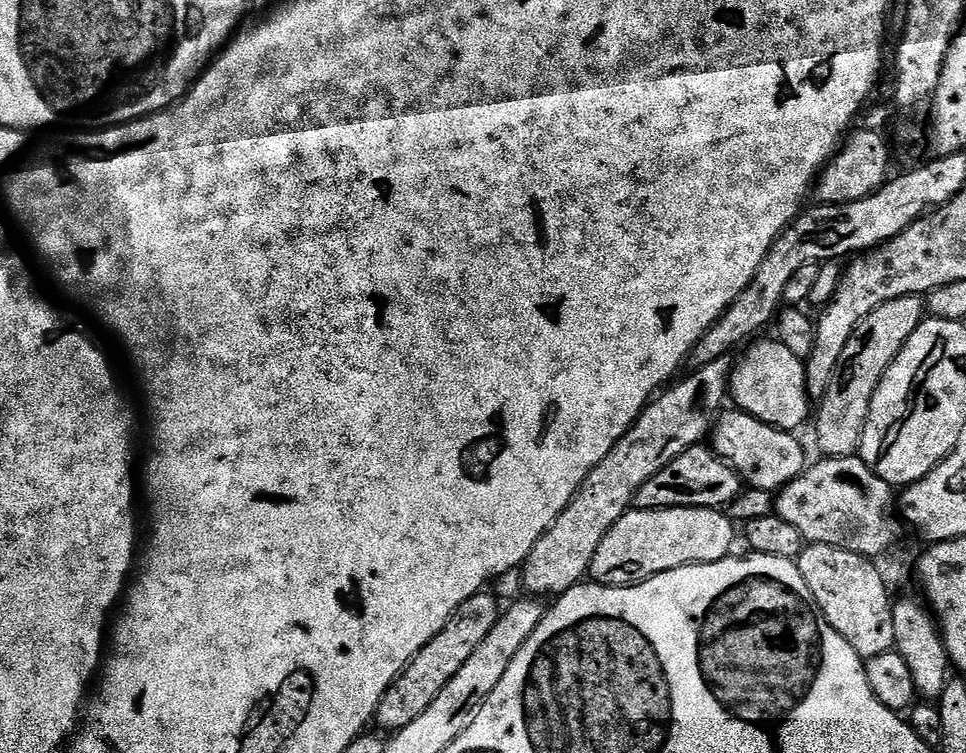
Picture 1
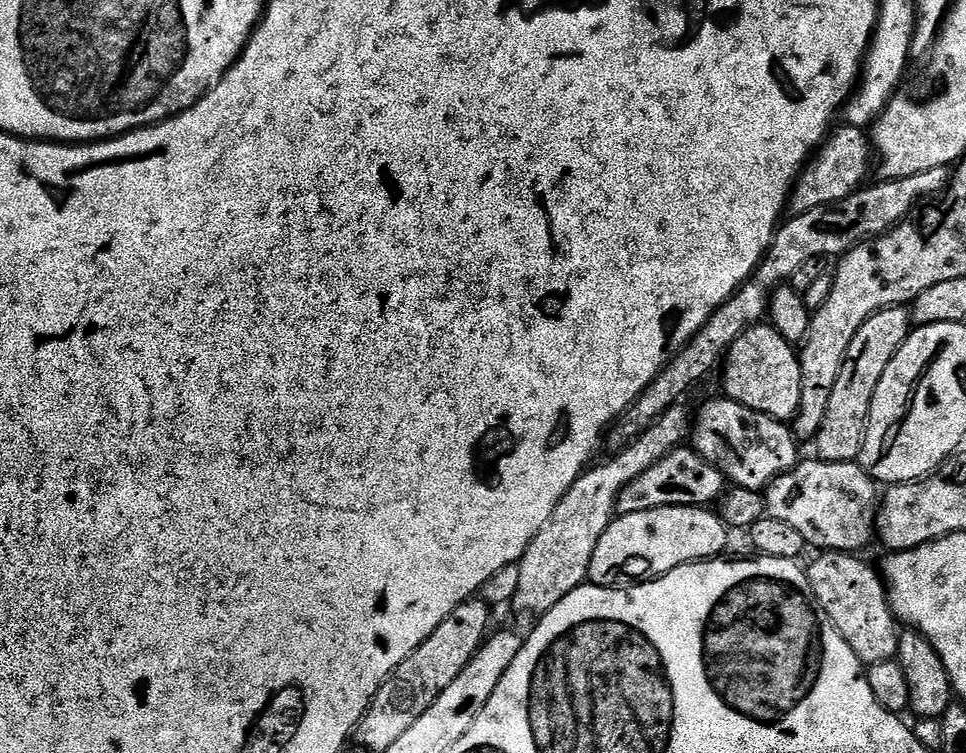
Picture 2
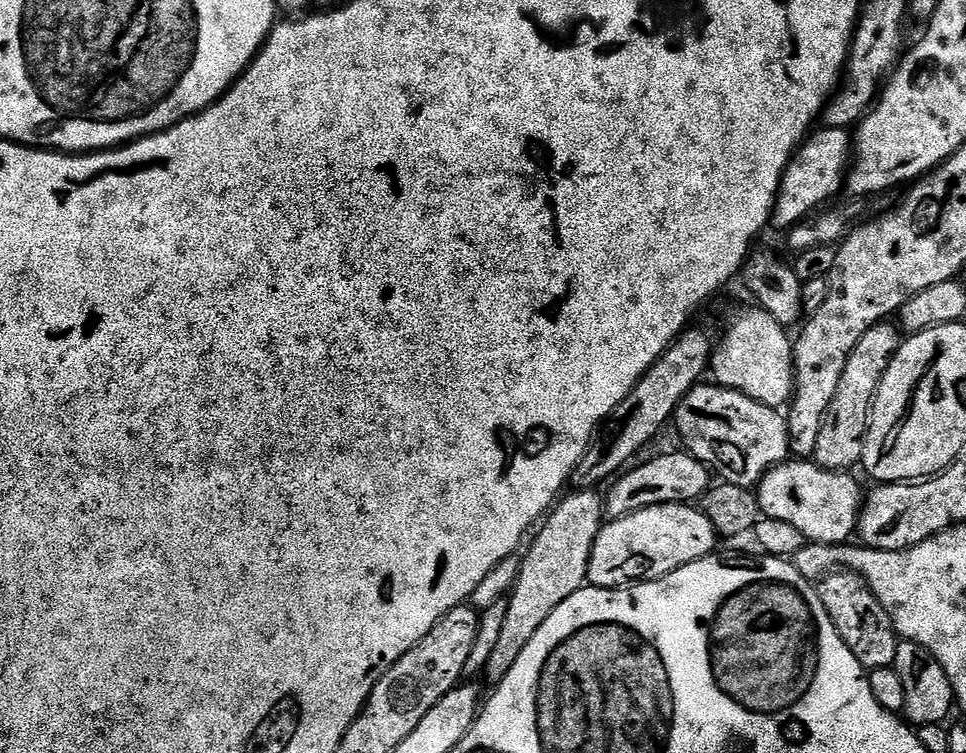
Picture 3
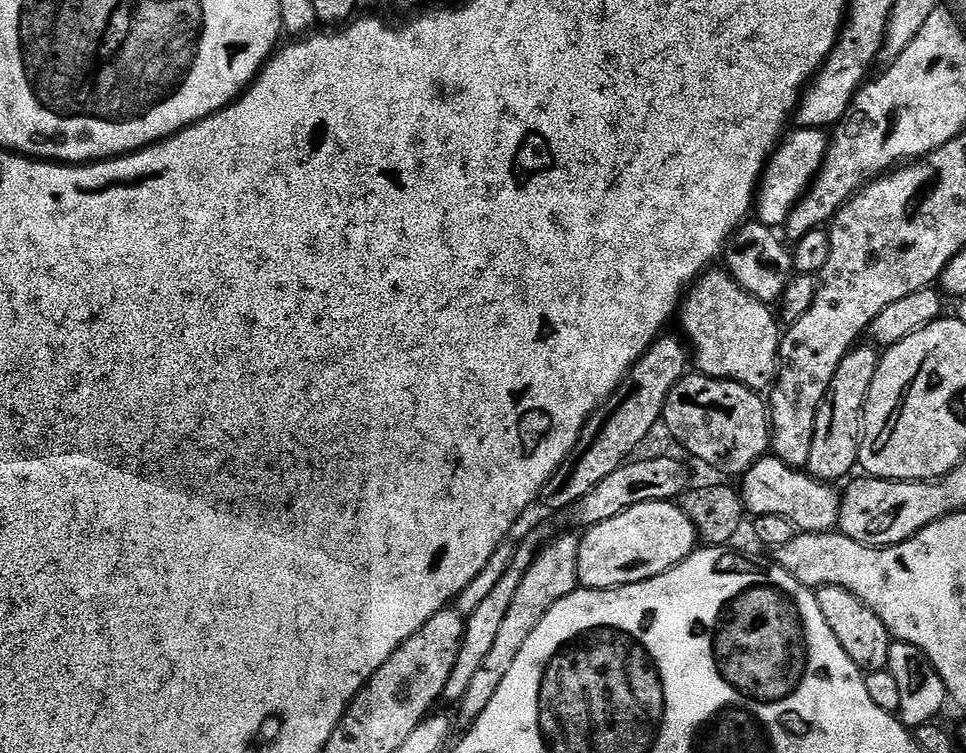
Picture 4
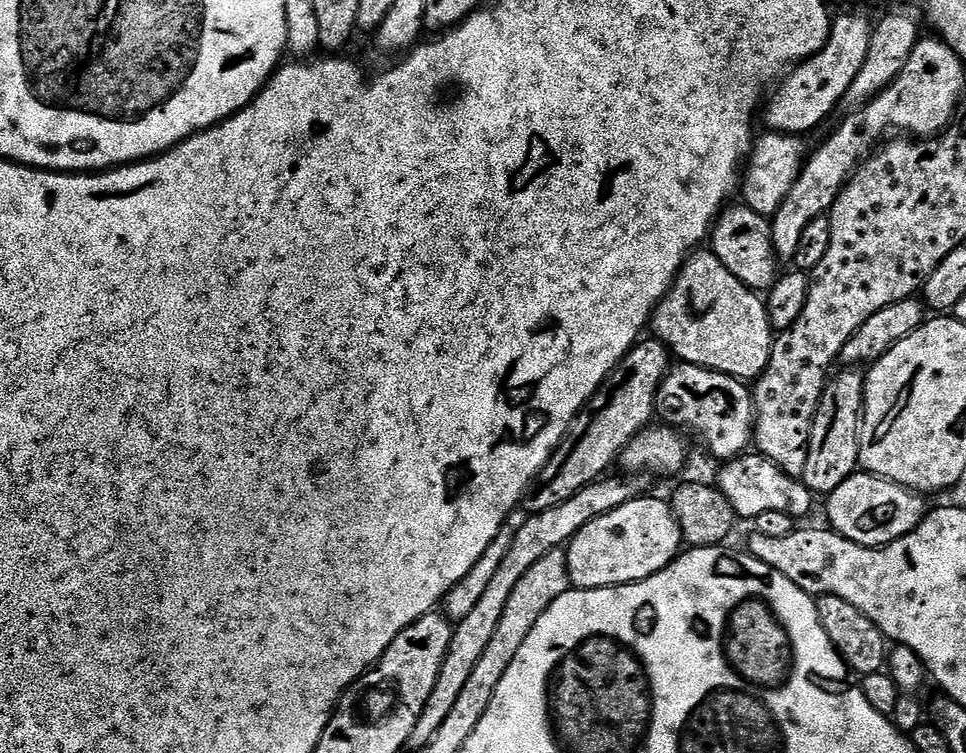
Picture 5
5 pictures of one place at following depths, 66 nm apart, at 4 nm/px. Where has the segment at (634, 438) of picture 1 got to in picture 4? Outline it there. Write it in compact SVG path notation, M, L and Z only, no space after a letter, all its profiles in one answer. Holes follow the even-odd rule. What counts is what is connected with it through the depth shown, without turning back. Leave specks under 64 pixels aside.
M564 536L553 539L541 548L540 553L534 558L530 570L526 570L526 578L522 578L522 586L518 586L518 591L514 594L514 602L510 602L510 610L506 613L505 620L498 630L498 635L494 641L494 647L486 657L486 662L474 670L474 678L470 681L470 686L466 689L466 694L458 701L460 708L460 720L464 726L470 726L480 717L482 710L490 706L494 699L494 694L498 694L498 686L502 686L502 678L510 671L510 666L514 666L514 658L522 651L522 646L530 634L550 614L550 610L562 598L566 598L571 592L577 591L580 579L578 578L578 550L580 549L580 536Z

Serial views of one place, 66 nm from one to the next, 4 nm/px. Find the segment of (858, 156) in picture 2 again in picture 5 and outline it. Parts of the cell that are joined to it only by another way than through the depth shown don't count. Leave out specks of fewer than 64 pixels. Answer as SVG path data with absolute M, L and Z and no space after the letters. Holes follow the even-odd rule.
M768 130L765 133L761 140L759 137L753 143L752 150L743 165L742 200L750 210L770 218L778 210L778 206L782 206L786 194L790 194L790 186L794 186L798 174L804 169L804 162L810 155L810 148L804 145L803 135L775 130Z

